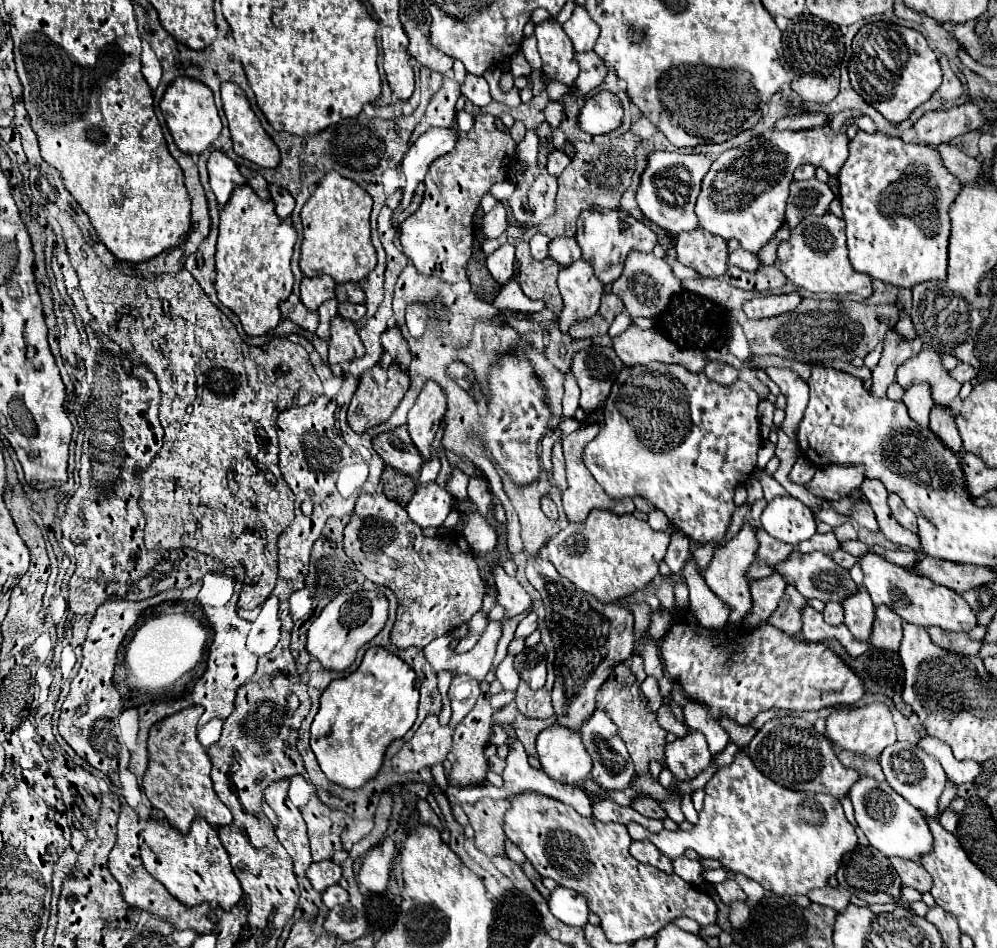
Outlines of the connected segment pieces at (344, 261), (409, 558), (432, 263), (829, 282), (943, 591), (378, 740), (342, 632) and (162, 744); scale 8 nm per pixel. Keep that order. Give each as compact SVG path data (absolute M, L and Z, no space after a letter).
M329 172L315 194L307 200L301 210L305 238L301 244L299 266L305 276L331 276L335 282L359 282L377 264L375 248L371 244L371 216L373 200L371 196L337 172Z
M361 494L355 504L355 512L345 526L343 532L343 548L345 554L357 564L359 572L375 584L387 586L399 600L397 620L391 630L391 642L397 648L425 648L437 636L443 636L455 630L461 622L471 620L475 612L481 610L481 602L485 596L485 582L479 576L479 568L475 556L463 538L463 534L447 534L447 536L423 536L421 528L407 516L405 508L395 500L389 500L385 494Z
M489 114L475 118L471 138L459 140L455 150L431 162L425 176L423 204L401 222L403 252L425 276L435 276L449 284L467 280L467 262L473 254L473 214L483 194L495 182L507 178L515 156L511 134L497 130L493 122Z
M833 214L803 218L797 228L791 230L791 238L781 242L777 248L781 262L781 272L797 286L809 292L827 292L827 294L857 294L861 298L871 296L871 278L853 270L847 256L845 242L845 222Z
M865 554L861 560L861 568L865 574L865 588L871 594L875 606L889 606L893 612L897 612L905 622L917 624L923 628L939 626L947 632L971 632L977 626L977 614L969 608L965 598L957 594L955 590L949 590L945 586L937 586L929 582L929 578L921 578L917 574L911 574L903 566L895 566L877 554Z
M369 648L361 660L361 666L353 674L337 678L333 684L329 684L321 696L319 712L311 724L311 750L315 752L323 774L343 788L361 788L379 772L387 746L393 740L403 738L415 724L417 704L419 686L415 670L385 648Z
M361 590L361 592L339 594L323 608L323 612L309 626L307 652L315 660L319 660L321 666L325 666L327 670L339 670L339 672L347 670L353 664L357 650L383 630L387 622L387 610L389 610L389 602L379 592Z
M201 706L185 708L157 724L149 732L149 768L143 776L143 790L149 802L159 808L173 828L185 834L195 818L205 818L211 826L227 826L233 818L229 808L219 800L211 782L211 760L197 740L197 722Z

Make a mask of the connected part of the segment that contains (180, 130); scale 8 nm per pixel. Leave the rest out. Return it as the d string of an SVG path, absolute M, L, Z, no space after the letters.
M177 78L177 82L171 82L167 86L159 106L161 106L163 118L167 122L167 128L173 136L175 144L187 154L201 154L221 134L221 118L215 108L213 92L205 84L201 84L193 78Z

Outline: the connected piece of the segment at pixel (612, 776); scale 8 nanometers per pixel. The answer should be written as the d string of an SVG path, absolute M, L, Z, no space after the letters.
M595 710L591 714L591 718L587 718L581 724L579 736L581 736L591 760L593 760L591 776L597 778L597 782L601 782L601 786L605 786L609 790L625 790L629 786L631 776L635 774L635 770L633 770L633 762L629 762L629 754L627 754L625 742L619 738L617 726L611 722L611 718L607 718L605 712Z

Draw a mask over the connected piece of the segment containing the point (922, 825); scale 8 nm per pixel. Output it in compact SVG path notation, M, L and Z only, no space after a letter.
M859 778L853 784L849 798L853 802L859 828L869 838L869 844L881 850L885 856L899 856L919 862L933 850L933 834L927 826L925 814L905 802L905 798L901 798L887 782L877 782L875 778Z

